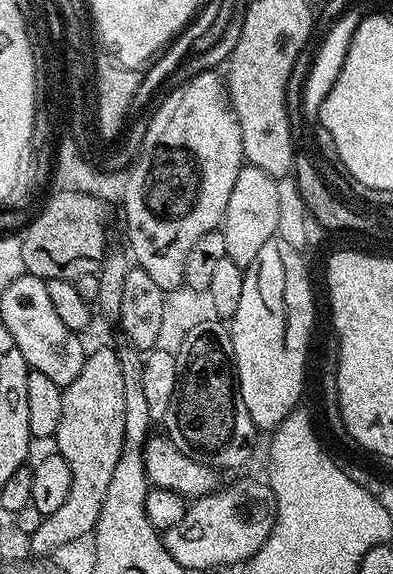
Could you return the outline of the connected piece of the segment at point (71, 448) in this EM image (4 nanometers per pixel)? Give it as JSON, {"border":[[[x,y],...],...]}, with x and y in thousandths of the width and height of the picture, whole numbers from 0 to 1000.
{"border":[[[265,603],[216,622],[209,648],[188,655],[176,672],[160,674],[158,718],[148,732],[148,753],[137,765],[140,789],[168,801],[178,815],[178,864],[148,892],[112,899],[104,918],[76,936],[84,967],[132,969],[160,951],[201,936],[232,932],[244,922],[244,908],[260,892],[260,871],[300,794],[316,772],[316,720],[321,697],[310,697],[310,634],[293,608]]]}

